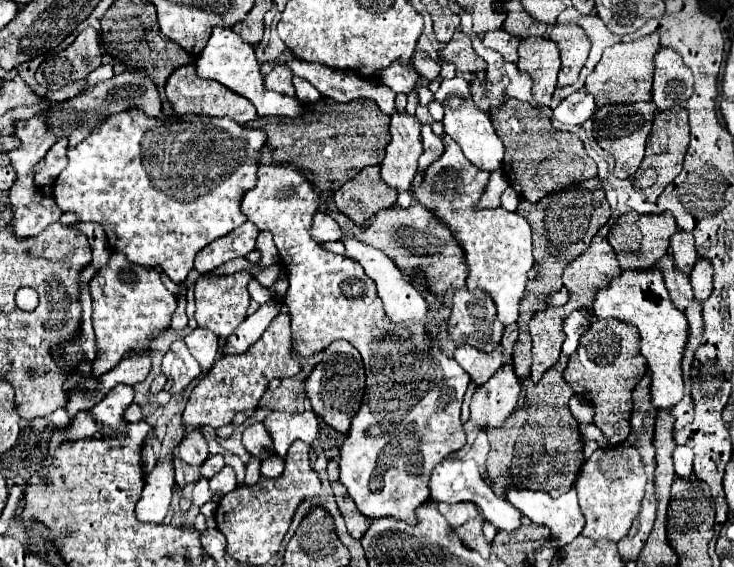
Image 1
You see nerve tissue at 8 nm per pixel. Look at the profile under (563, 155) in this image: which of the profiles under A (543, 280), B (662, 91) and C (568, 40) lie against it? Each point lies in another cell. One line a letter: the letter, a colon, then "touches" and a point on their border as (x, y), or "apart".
A: touches (557, 190)
B: apart
C: apart

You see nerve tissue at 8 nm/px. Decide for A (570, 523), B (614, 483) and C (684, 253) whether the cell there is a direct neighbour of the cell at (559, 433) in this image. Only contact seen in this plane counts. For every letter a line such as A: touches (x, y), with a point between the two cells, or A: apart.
A: touches (537, 490)
B: touches (577, 472)
C: apart

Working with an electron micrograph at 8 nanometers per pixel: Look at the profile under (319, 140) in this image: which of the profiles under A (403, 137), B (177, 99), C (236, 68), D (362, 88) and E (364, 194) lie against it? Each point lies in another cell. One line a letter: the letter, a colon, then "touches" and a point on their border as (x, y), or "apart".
A: touches (388, 141)
B: touches (251, 120)
C: touches (284, 116)
D: touches (358, 98)
E: touches (356, 175)

